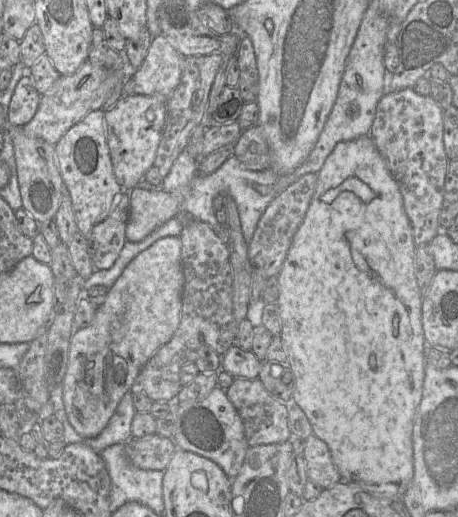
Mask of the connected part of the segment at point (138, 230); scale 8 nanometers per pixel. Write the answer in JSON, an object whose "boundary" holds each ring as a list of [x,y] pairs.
{"boundary":[[[134,187],[129,191],[129,216],[126,224],[126,240],[138,242],[171,218],[181,209],[180,199],[163,188],[147,190]]]}

